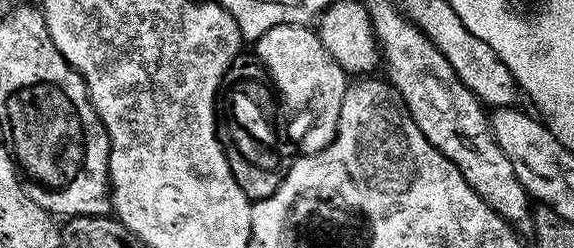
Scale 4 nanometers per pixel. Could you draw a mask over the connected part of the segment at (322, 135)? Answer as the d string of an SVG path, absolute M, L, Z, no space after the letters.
M278 24L267 30L257 42L254 43L254 54L261 66L264 67L275 93L279 95L288 106L309 106L312 109L312 123L304 130L300 138L301 155L316 154L319 150L325 150L336 138L336 125L342 108L342 100L346 89L346 75L342 67L326 52L326 48L320 42L319 33L307 25Z

